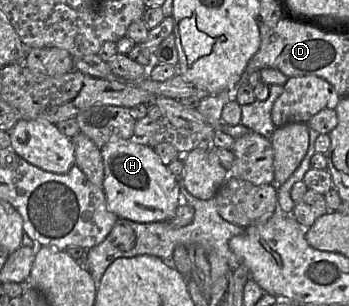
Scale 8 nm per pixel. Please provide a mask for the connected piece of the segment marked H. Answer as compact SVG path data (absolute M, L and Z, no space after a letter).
M117 140L100 148L104 166L103 191L108 209L118 218L139 223L168 221L180 205L180 181L169 171L152 147Z

